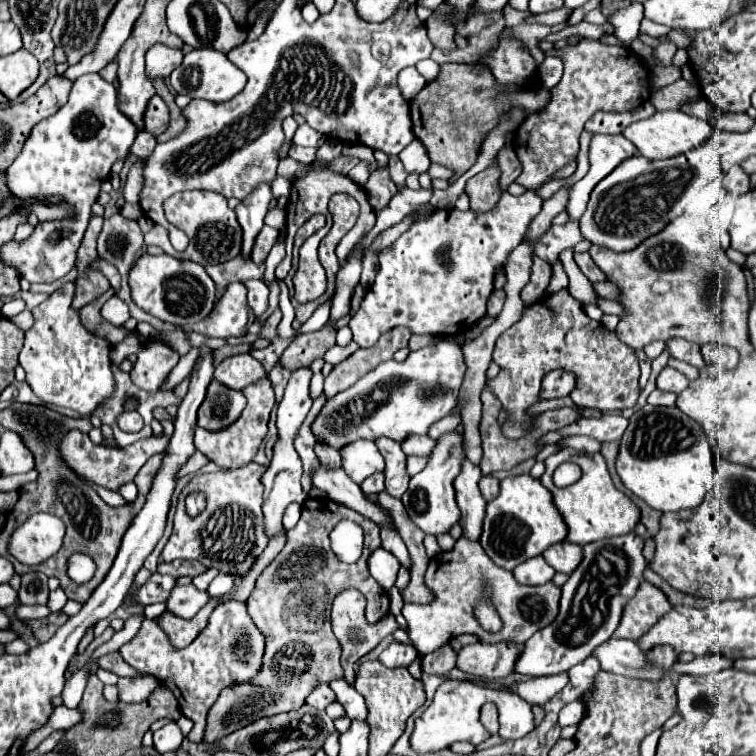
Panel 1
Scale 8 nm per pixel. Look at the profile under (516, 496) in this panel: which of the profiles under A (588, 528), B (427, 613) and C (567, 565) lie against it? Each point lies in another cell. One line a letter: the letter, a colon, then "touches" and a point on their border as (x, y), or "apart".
A: touches (556, 506)
B: touches (491, 558)
C: touches (551, 545)

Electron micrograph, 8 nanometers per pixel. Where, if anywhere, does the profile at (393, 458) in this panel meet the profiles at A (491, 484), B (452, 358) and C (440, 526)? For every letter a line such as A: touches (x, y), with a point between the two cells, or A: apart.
A: apart
B: touches (387, 437)
C: touches (407, 488)

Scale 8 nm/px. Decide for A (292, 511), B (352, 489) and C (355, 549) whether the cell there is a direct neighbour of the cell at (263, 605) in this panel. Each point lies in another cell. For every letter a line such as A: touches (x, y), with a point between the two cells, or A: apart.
A: touches (299, 518)
B: touches (342, 504)
C: touches (334, 550)

